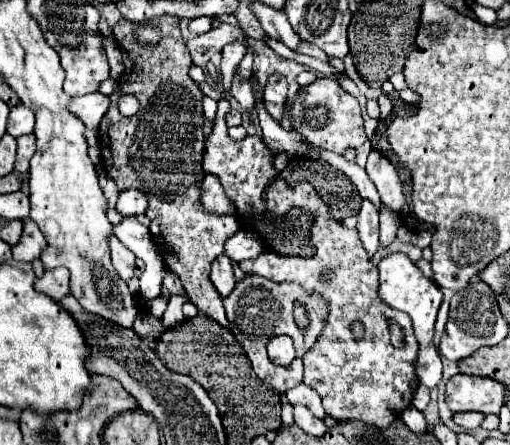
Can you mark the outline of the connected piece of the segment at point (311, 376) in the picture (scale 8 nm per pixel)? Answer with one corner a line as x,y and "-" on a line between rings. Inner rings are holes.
275,177
267,187
267,207
263,207
263,215
259,215
259,219
266,217
273,221
282,220
280,224
277,221
275,225
278,232
287,237
295,235
295,230
285,221
285,214
277,212
277,209
286,209
287,212
291,207
295,207
313,213
317,217
311,227
311,241
315,245
315,255
285,257
267,249
253,261
241,261
241,269
245,273
257,273
261,277
275,279
277,283
297,281
305,289
313,289
323,297
327,297
331,313
323,329
323,335
303,355
303,367
305,367
303,383
313,387
321,395
325,413
329,417
337,421
357,419
367,425
385,429
401,415
405,407
411,405
413,391
419,383
413,367
419,343
413,335
409,315
403,315
393,307
387,307
387,303
379,299
377,295
379,273
361,245
357,229
347,229
339,221
333,221
321,197
313,191
311,185
303,181
289,187
281,177
-
357,319
365,325
365,335
359,341
351,337
351,323
-
389,321
395,321
405,333
405,345
401,349
395,349
389,341

